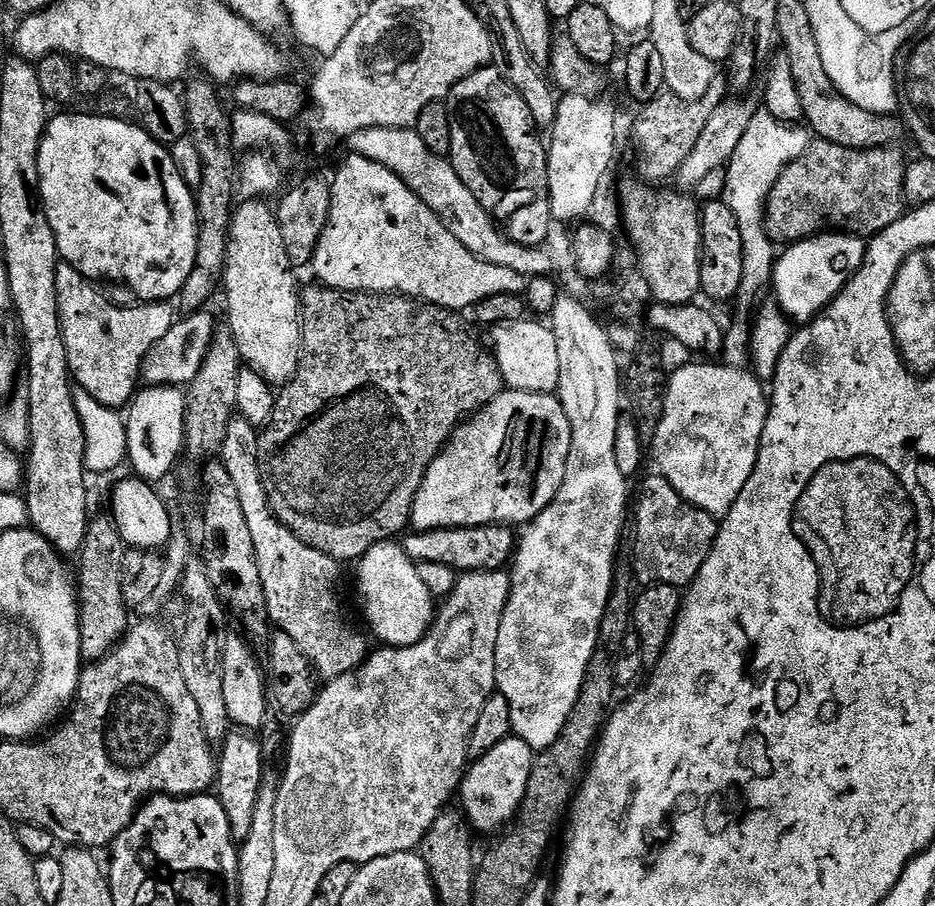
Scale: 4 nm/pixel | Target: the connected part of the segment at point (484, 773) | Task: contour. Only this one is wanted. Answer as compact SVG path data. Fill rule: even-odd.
M513 734L507 740L498 742L498 746L490 750L490 754L475 761L465 772L464 781L460 783L458 800L464 803L463 815L477 833L496 831L499 833L501 829L511 825L515 820L528 789L533 759L533 749Z

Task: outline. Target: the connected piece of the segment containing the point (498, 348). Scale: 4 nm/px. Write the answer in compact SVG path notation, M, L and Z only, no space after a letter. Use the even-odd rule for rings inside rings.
M525 318L513 324L497 327L493 332L496 333L492 336L490 348L509 389L545 394L555 393L559 389L558 342L547 323L536 318Z

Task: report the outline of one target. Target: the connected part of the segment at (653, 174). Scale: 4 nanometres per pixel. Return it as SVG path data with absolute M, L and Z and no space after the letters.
M718 74L700 100L682 100L672 93L664 92L639 109L641 112L636 120L636 148L640 151L640 172L648 176L649 183L658 184L658 181L671 179L679 172L701 138L714 110L723 105L724 100L721 99L726 90L728 91L727 79Z

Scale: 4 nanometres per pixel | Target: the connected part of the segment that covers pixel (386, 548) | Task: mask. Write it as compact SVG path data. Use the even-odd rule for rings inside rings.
M399 543L374 545L365 556L360 557L355 568L356 592L360 595L360 608L368 623L367 631L373 637L376 635L381 645L405 648L414 646L428 635L438 616L438 600L426 582L422 582L416 561L405 554Z

